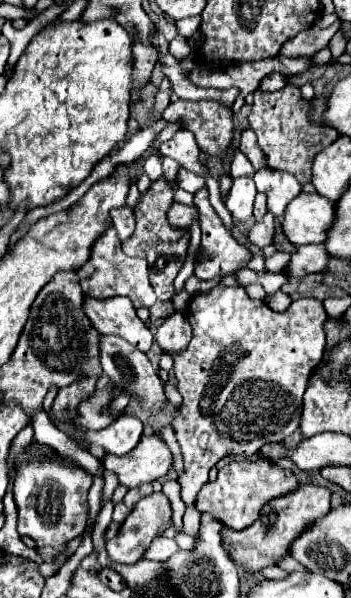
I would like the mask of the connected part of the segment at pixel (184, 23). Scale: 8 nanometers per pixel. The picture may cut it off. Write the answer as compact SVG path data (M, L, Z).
M193 16L193 18L181 18L175 22L177 26L177 34L183 36L185 40L189 40L195 32L197 32L197 26L199 26L199 16Z

